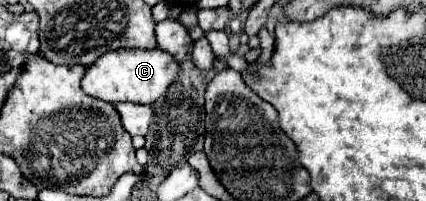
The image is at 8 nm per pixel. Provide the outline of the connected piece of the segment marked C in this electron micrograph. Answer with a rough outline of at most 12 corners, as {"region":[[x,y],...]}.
{"region":[[115,49],[81,87],[107,103],[153,103],[179,75],[161,49]]}

